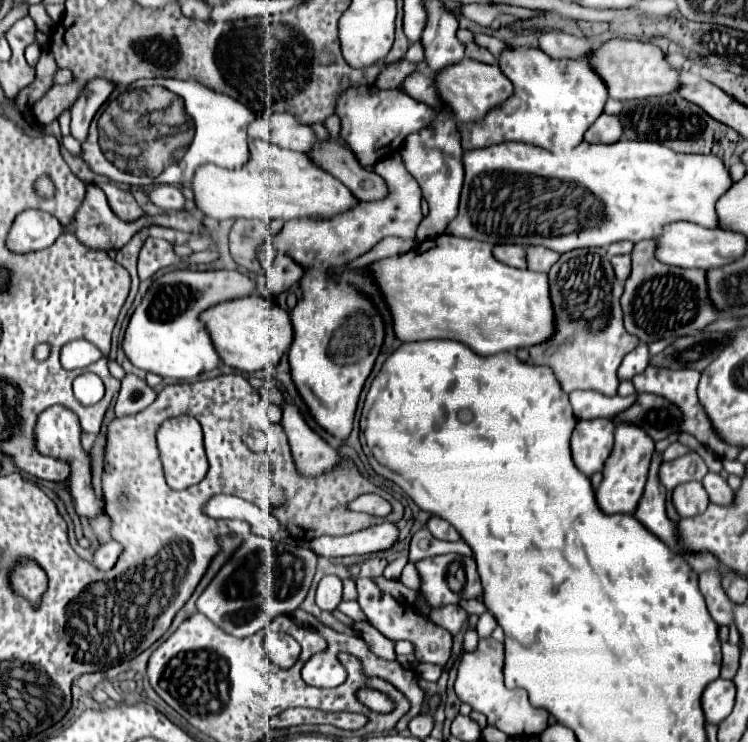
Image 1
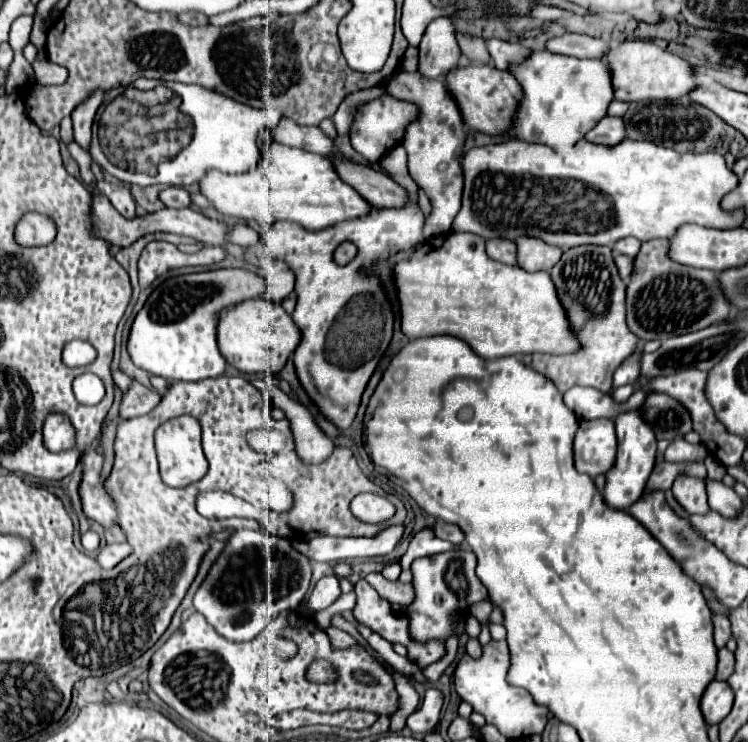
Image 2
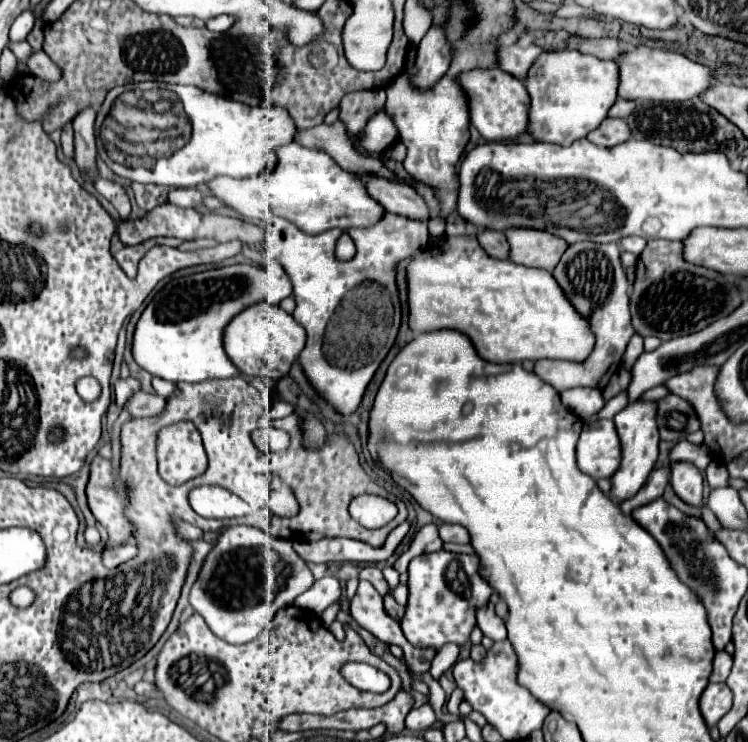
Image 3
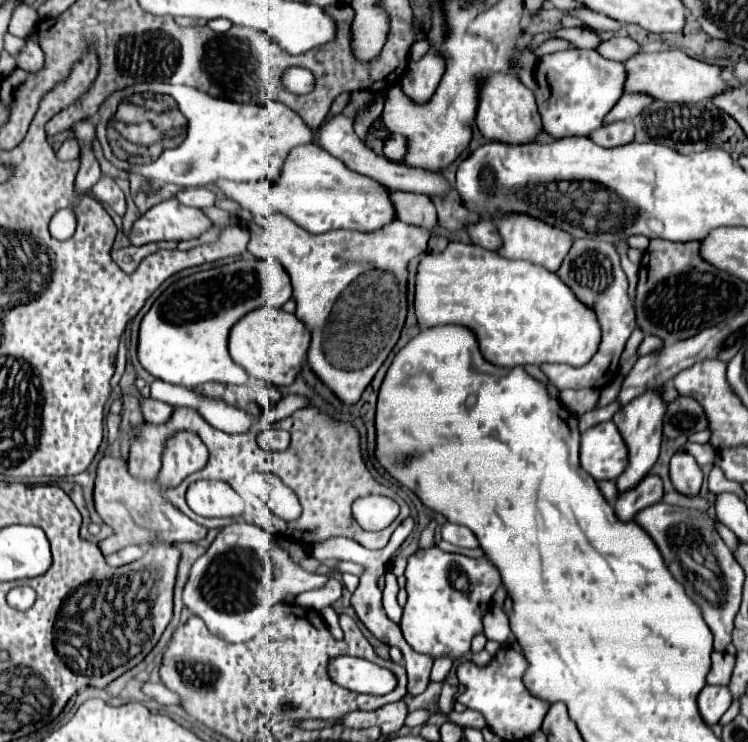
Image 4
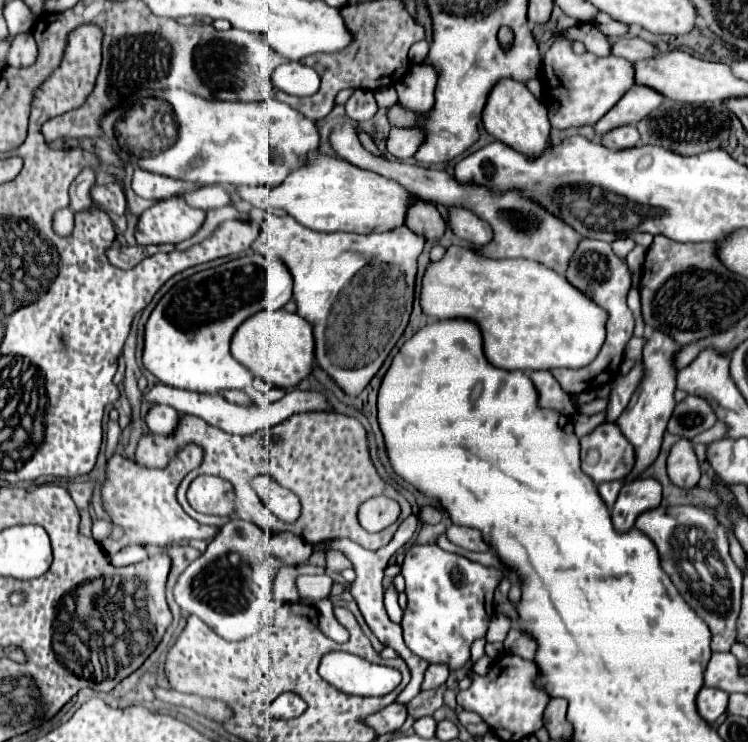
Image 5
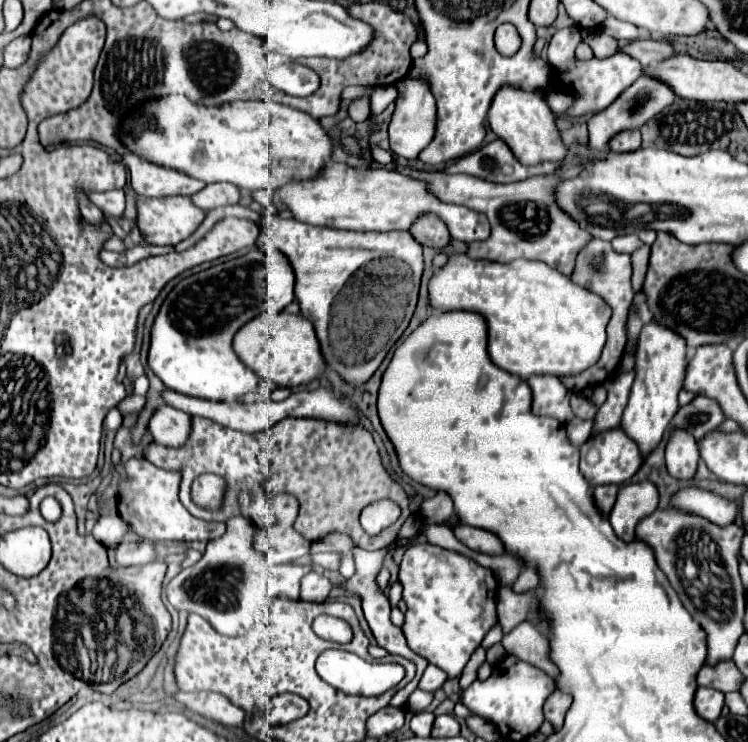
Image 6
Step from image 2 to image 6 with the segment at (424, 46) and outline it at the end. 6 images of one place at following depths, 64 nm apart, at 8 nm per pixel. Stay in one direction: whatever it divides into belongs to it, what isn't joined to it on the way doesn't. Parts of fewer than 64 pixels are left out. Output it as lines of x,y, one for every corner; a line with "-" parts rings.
406,76
404,80
396,82
396,88
398,88
398,100
396,100
396,110
394,110
394,116
390,122
390,150
398,158
416,160
418,154
434,138
436,102
434,102
434,96
432,96
426,80

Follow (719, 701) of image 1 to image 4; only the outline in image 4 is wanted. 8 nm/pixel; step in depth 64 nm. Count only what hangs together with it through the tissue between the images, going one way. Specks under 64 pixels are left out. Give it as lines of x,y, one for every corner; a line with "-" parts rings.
704,686
698,696
698,708
708,726
714,726
730,708
732,694
726,686

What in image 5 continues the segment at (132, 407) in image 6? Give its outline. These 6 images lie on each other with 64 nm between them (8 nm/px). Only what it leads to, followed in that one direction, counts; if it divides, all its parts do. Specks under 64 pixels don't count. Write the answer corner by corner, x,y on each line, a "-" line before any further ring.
156,384
152,386
152,390
141,396
143,402
158,402
158,404
168,404
172,408
176,408
182,414
194,414
202,420
206,420
210,426
216,426
224,432
230,434
252,434
256,430
264,430
264,428
272,428
278,422
286,420
292,414
300,414
300,412
312,412
312,410
328,410
330,406
326,404
324,396
318,392
302,392
302,390
292,390
288,392
282,400
278,402
266,402
262,406
252,404
252,406
238,406
232,404
228,400
224,400
222,396
216,394
200,394
200,392
190,392
190,390
180,390
174,386
166,386
166,384

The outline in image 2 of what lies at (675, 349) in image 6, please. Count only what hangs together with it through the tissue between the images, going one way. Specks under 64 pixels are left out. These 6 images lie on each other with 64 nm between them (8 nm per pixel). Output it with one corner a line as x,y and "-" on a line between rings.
636,410
620,414
614,422
616,422
616,436
618,436
618,452
616,452
616,462
612,470
606,472
606,484
602,490
602,498
610,508
628,510
642,496
648,476
654,468
656,436
652,436
652,430
640,420
640,412

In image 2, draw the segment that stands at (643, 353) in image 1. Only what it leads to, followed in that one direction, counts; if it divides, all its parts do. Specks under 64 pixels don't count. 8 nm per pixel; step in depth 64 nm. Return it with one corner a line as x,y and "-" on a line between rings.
634,352
620,364
620,368
614,374
614,388
624,384
634,384
634,380
640,376
640,358
642,352

